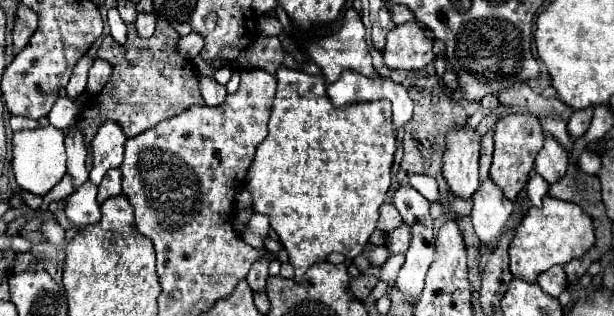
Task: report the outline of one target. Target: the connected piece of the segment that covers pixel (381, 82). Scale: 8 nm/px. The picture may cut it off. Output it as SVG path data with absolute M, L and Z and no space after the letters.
M344 71L338 81L326 83L326 93L334 107L350 105L350 103L362 103L362 101L376 101L376 99L388 99L394 109L394 127L400 129L406 125L412 117L412 99L408 97L408 91L404 85L398 85L384 77L364 77L358 71Z

